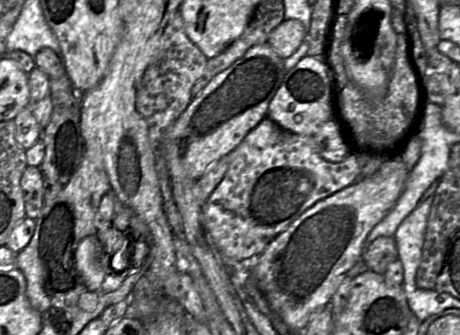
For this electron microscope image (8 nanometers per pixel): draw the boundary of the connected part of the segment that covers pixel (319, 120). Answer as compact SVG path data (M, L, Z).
M305 56L285 72L281 85L270 101L267 118L282 129L299 135L314 136L330 120L332 79L321 56Z

